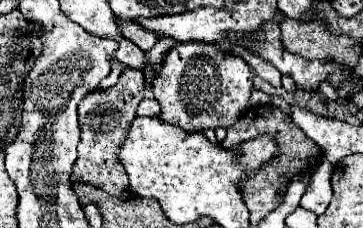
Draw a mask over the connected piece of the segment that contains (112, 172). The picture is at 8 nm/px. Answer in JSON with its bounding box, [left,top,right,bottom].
[72,69,144,197]

